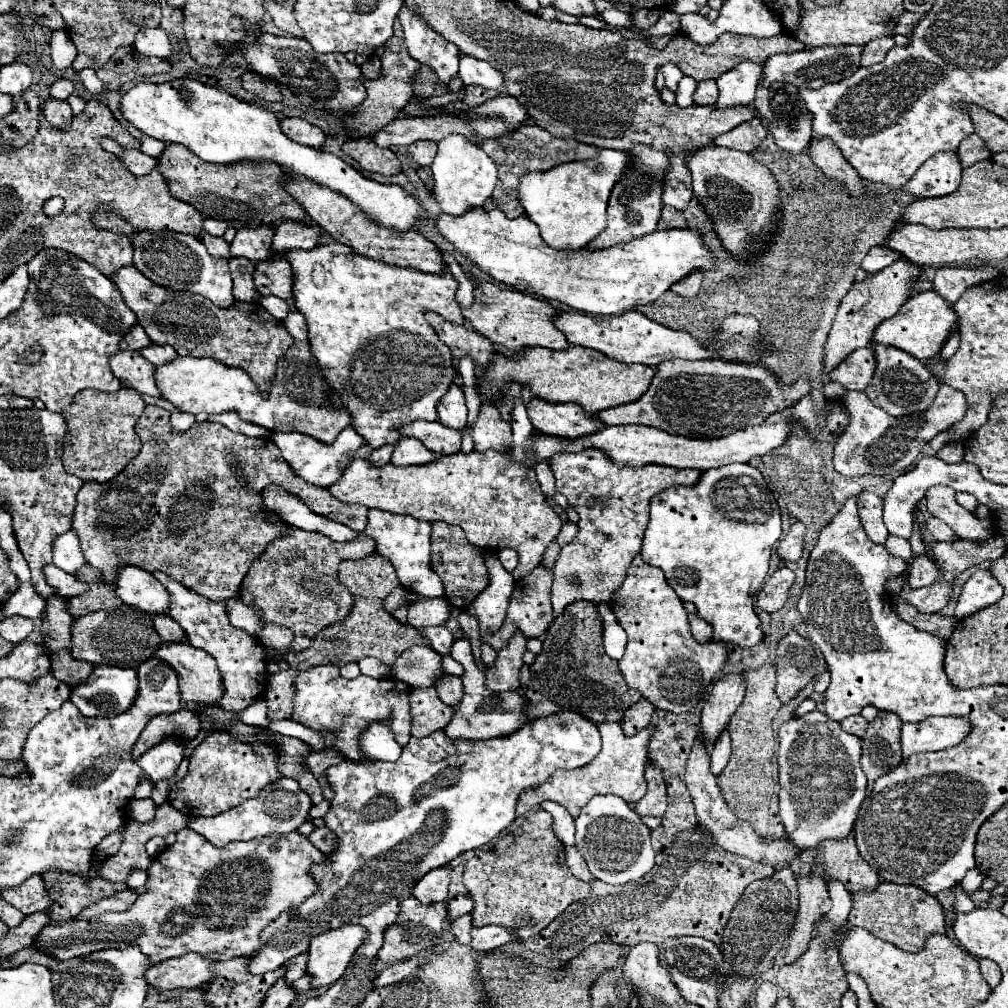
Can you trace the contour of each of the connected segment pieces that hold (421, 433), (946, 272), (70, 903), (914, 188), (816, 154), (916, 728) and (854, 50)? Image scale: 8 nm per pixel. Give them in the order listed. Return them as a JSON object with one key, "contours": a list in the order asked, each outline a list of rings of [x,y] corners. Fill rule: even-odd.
{"contours":[[[[414,421],[412,425],[400,427],[402,437],[416,437],[426,443],[438,455],[454,455],[460,453],[462,433],[444,427],[440,421]]],[[[942,267],[936,271],[934,277],[934,289],[946,297],[946,303],[954,305],[956,299],[960,299],[960,295],[964,293],[964,289],[990,281],[994,277],[998,277],[1000,271],[994,267],[976,267],[976,269],[968,269],[968,267]]],[[[46,871],[44,881],[48,895],[54,899],[54,905],[48,911],[52,921],[70,921],[84,907],[128,889],[126,883],[112,883],[100,877],[84,879],[66,871]]],[[[938,153],[930,157],[918,173],[902,187],[902,191],[914,197],[942,197],[960,187],[962,167],[956,153]]],[[[812,139],[808,155],[816,163],[816,167],[824,171],[826,177],[838,179],[840,183],[844,183],[844,187],[852,195],[866,195],[866,187],[862,185],[858,171],[842,157],[840,149],[830,139],[822,139],[822,141]]],[[[930,717],[922,723],[902,725],[902,753],[910,757],[914,753],[942,751],[958,745],[970,731],[966,719],[958,717]]],[[[814,47],[812,51],[798,51],[798,53],[782,53],[772,55],[762,63],[762,75],[758,85],[772,87],[772,83],[794,83],[796,87],[810,87],[820,89],[826,83],[836,83],[850,77],[860,65],[860,51],[862,47]]]]}

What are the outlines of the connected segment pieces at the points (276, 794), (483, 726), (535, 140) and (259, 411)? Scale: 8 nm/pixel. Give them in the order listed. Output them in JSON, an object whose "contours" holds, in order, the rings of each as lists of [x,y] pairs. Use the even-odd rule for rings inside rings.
{"contours":[[[[282,777],[280,781],[268,785],[262,789],[262,793],[256,799],[244,801],[238,807],[232,807],[220,815],[214,817],[196,817],[188,821],[188,827],[200,835],[204,835],[212,845],[224,847],[230,841],[248,841],[252,837],[260,835],[272,835],[272,833],[290,833],[296,831],[306,819],[312,809],[310,795],[306,795],[298,783],[290,777]]],[[[450,607],[450,619],[444,623],[444,627],[452,633],[452,635],[460,635],[454,637],[454,645],[452,645],[452,657],[464,667],[464,675],[462,675],[462,683],[464,683],[464,697],[458,705],[458,711],[454,713],[450,725],[444,729],[446,735],[450,735],[452,739],[494,739],[494,737],[506,737],[512,735],[514,731],[518,731],[520,727],[524,727],[526,723],[532,723],[528,717],[528,705],[530,701],[526,699],[524,693],[520,691],[504,691],[504,693],[494,693],[488,691],[484,687],[484,673],[482,669],[474,663],[474,655],[472,655],[472,647],[470,641],[466,641],[466,633],[462,631],[460,623],[458,623],[458,615],[462,611],[458,607]]],[[[538,125],[520,127],[512,135],[502,137],[500,141],[482,141],[480,149],[496,163],[498,177],[500,177],[498,183],[496,183],[496,187],[494,187],[494,193],[490,195],[490,199],[486,199],[484,207],[488,207],[488,209],[500,209],[508,217],[520,217],[520,215],[524,215],[524,209],[522,209],[522,205],[518,201],[518,191],[516,189],[518,189],[518,179],[526,171],[546,171],[546,169],[552,169],[552,167],[556,167],[560,163],[586,161],[586,159],[594,159],[598,155],[596,147],[590,147],[586,143],[578,143],[576,139],[558,139],[558,137],[550,135],[546,129],[542,129]]],[[[290,311],[286,317],[286,329],[294,337],[292,347],[278,359],[274,379],[270,381],[268,397],[262,395],[258,385],[236,367],[226,367],[216,359],[194,359],[178,357],[172,363],[156,367],[156,383],[162,391],[162,397],[180,411],[198,415],[198,413],[226,413],[234,411],[240,419],[256,423],[268,431],[298,431],[306,433],[322,443],[332,443],[342,429],[350,425],[350,413],[342,407],[334,391],[326,391],[318,363],[310,355],[310,345],[306,339],[306,319],[298,311]]]]}

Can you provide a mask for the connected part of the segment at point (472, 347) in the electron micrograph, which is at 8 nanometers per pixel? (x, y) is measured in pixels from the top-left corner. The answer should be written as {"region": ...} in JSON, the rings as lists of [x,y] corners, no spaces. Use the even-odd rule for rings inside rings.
{"region":[[[424,311],[424,317],[438,331],[440,339],[450,347],[454,359],[470,355],[476,363],[486,365],[496,353],[496,347],[484,335],[478,335],[476,331],[468,331],[464,325],[450,323],[448,319],[444,319],[434,311]]]}

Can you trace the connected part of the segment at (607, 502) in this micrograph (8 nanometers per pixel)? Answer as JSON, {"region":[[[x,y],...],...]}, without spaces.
{"region":[[[586,449],[578,453],[560,451],[558,455],[552,455],[550,469],[556,477],[556,491],[566,495],[570,507],[576,509],[580,515],[578,521],[578,535],[574,541],[566,547],[562,547],[556,563],[554,563],[554,585],[552,585],[552,605],[554,615],[560,615],[566,605],[578,599],[586,599],[592,603],[612,603],[612,595],[616,589],[624,583],[626,571],[632,563],[632,559],[640,553],[642,537],[648,525],[648,507],[650,499],[670,487],[692,487],[698,483],[702,471],[698,469],[674,469],[674,467],[658,467],[656,463],[648,467],[618,467],[616,463],[610,463],[606,459],[604,451],[598,449]]]}

